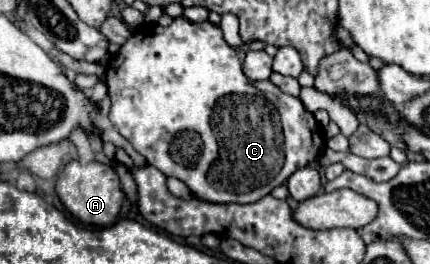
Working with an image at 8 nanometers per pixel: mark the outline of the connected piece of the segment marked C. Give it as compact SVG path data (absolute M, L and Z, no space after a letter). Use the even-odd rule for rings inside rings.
M178 16L168 26L148 24L134 32L136 34L126 40L106 70L108 94L112 98L110 120L116 124L118 132L148 160L150 166L158 168L166 176L182 180L200 200L216 204L258 202L276 186L284 184L294 170L320 158L324 150L324 132L314 120L314 114L302 106L300 98L280 92L280 88L270 84L270 80L250 82L242 72L236 50L226 44L220 26L210 20L190 22L184 16ZM220 98L226 98L224 112L218 116L216 124L210 126L214 104ZM226 130L230 130L230 142L217 143L218 136ZM194 131L203 140L203 151L197 164L186 164L186 144L192 146L200 140ZM182 132L186 132L188 138L180 140Z

